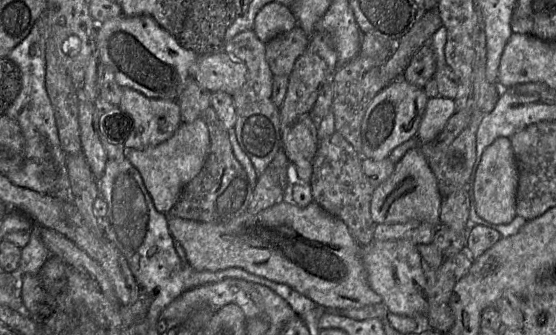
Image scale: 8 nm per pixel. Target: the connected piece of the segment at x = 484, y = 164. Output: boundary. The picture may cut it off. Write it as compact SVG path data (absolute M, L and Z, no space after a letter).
M498 137L483 152L476 169L472 200L477 214L492 224L508 224L516 213L518 170L510 138Z

